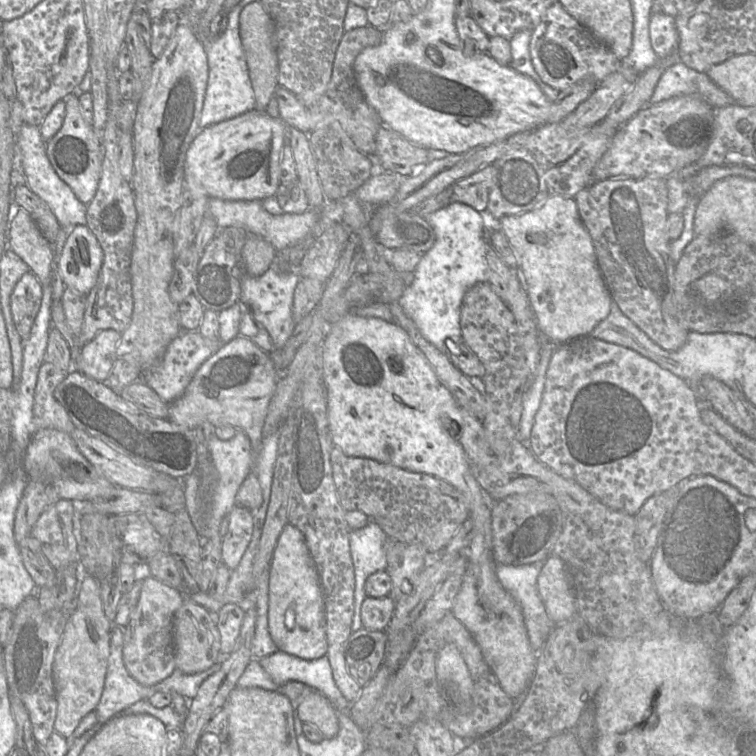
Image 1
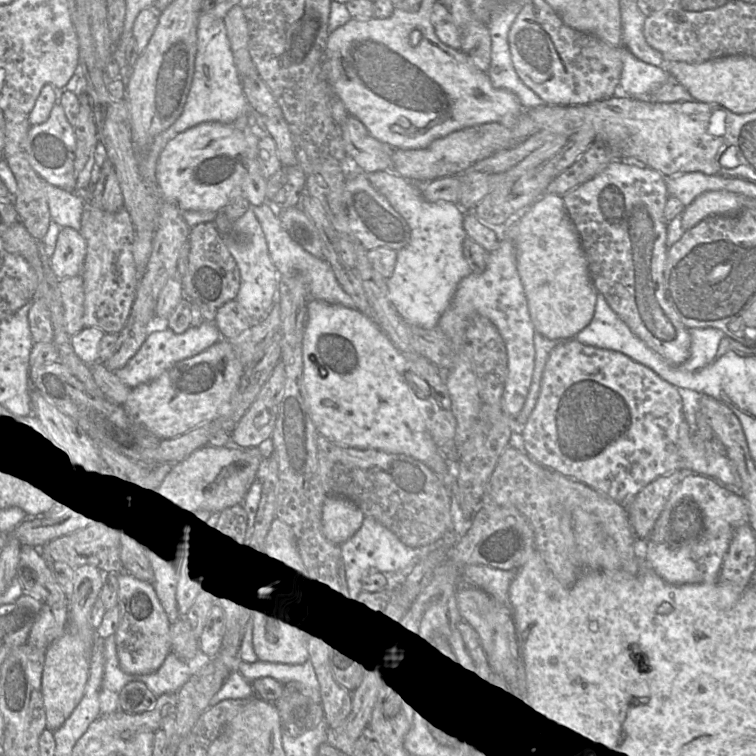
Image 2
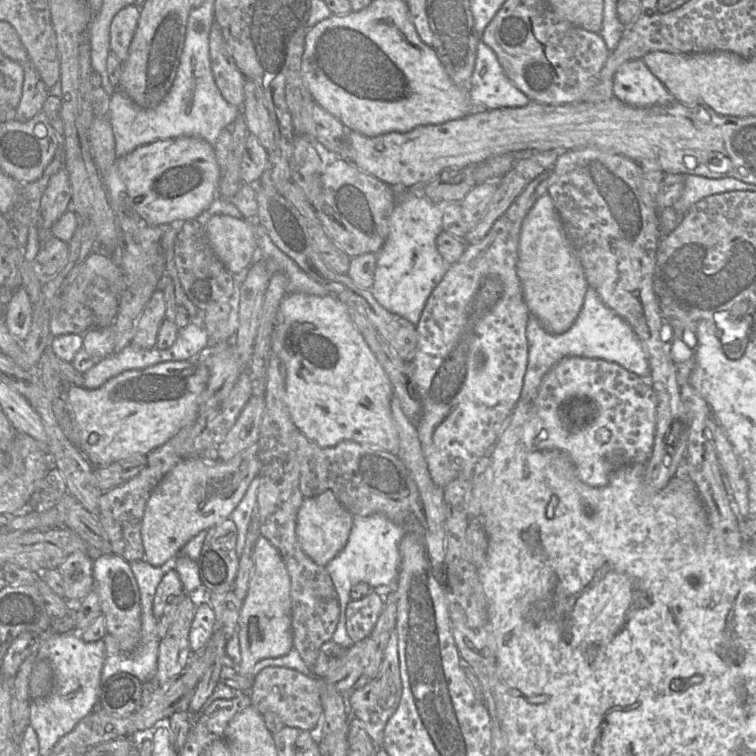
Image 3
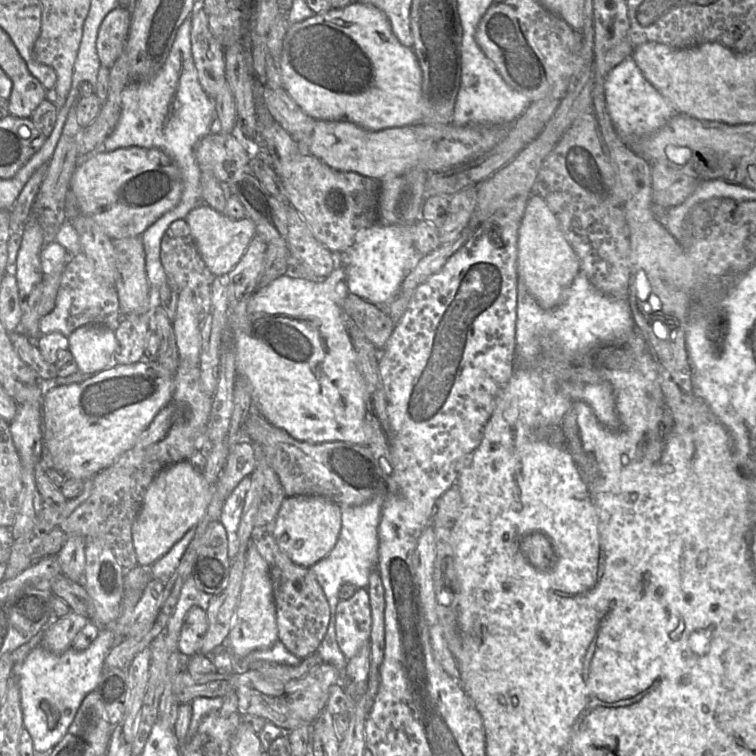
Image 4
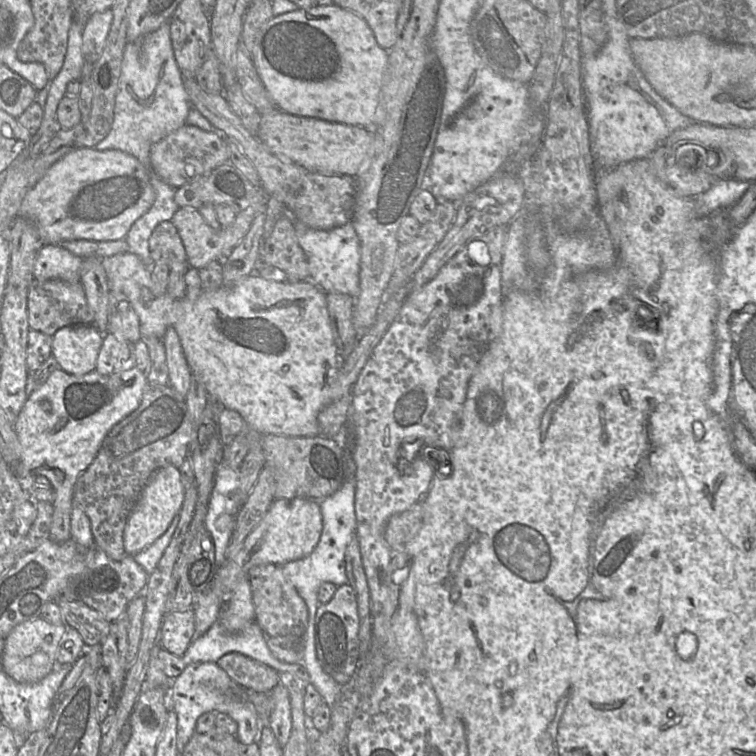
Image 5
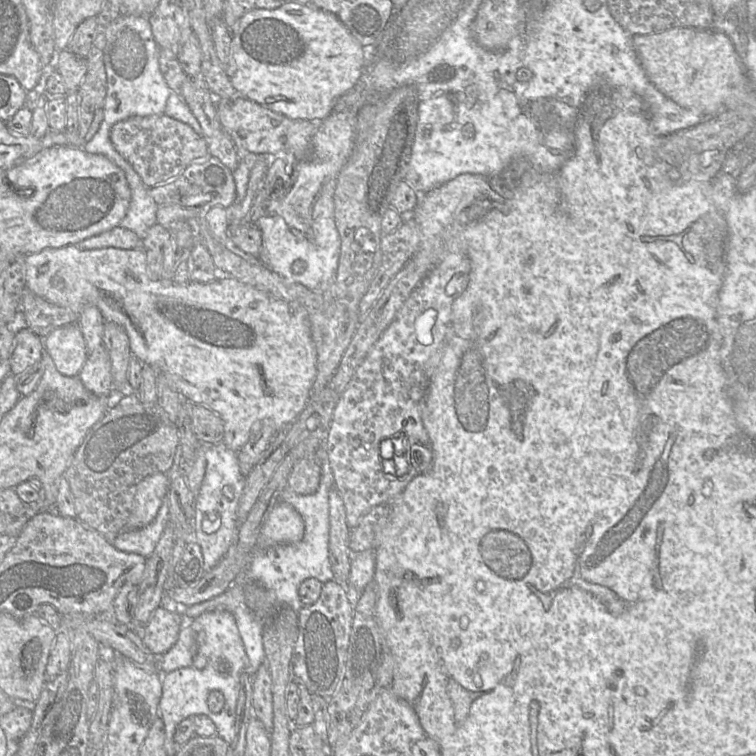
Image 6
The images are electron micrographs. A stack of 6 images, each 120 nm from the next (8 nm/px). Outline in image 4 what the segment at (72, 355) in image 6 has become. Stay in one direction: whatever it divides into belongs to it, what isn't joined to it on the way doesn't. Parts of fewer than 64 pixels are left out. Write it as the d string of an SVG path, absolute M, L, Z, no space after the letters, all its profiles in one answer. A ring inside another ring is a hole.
M82 326L67 337L68 351L75 358L80 373L97 373L113 364L117 349L114 329L105 326Z

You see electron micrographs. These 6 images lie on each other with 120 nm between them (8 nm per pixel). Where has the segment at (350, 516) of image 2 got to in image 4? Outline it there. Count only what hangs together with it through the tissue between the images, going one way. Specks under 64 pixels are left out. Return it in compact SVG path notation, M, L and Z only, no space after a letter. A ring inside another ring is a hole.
M291 496L282 502L274 537L280 549L296 564L311 567L326 557L337 543L342 526L341 507L319 496Z

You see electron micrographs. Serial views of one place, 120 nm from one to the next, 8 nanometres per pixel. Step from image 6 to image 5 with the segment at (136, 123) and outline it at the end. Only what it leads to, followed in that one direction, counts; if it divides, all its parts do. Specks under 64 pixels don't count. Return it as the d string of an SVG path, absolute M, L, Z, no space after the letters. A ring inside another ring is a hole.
M186 124L154 143L150 148L149 158L150 172L169 186L178 188L227 163L228 149L225 140L218 134Z

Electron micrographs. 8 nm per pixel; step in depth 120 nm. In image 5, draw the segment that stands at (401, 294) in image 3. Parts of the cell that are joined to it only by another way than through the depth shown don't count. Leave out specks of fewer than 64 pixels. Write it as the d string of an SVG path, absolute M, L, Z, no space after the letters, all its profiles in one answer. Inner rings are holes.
M294 219L299 245L303 249L310 281L326 293L336 292L356 298L360 293L360 241L351 223L331 230L313 229Z

